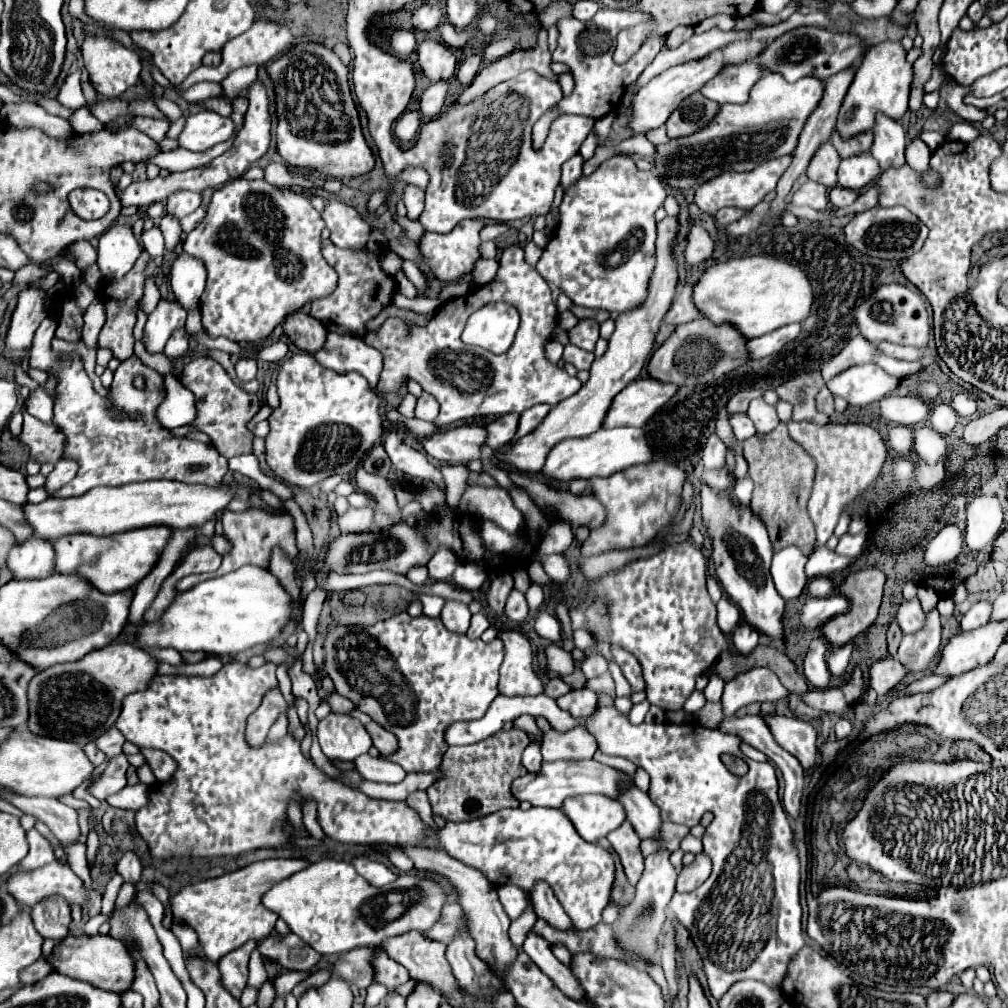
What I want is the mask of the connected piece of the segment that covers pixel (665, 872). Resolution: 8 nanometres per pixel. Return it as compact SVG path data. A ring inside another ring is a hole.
M659 848L651 856L645 858L645 872L641 880L637 882L637 894L633 902L623 910L623 916L613 924L613 932L621 944L623 950L635 954L637 958L643 960L655 960L657 958L657 936L661 932L661 926L665 922L665 908L675 892L675 880L677 880L677 870L669 860L671 852L667 848Z

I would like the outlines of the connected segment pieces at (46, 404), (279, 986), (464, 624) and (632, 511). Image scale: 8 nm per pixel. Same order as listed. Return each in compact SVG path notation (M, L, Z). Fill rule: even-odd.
M39 386L37 390L31 390L29 398L25 400L27 404L27 412L35 418L39 418L45 424L51 424L53 418L53 402L47 400L47 392L43 386Z
M283 972L281 976L277 976L273 980L273 988L275 988L277 996L285 996L287 992L291 992L305 976L307 976L307 972Z
M445 600L441 620L449 630L465 632L469 628L469 620L471 620L469 606L463 602L457 602L457 600Z
M649 462L627 468L609 478L591 478L589 484L595 492L595 498L605 506L607 518L603 526L591 530L589 538L581 546L581 556L589 558L611 550L627 550L649 544L655 534L677 516L683 480L685 472L667 462Z

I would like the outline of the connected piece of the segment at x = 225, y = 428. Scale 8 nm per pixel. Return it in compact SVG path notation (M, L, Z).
M195 358L183 368L181 384L189 388L195 394L197 402L197 420L193 426L197 426L201 432L209 434L215 448L221 452L221 456L231 458L239 454L251 454L253 452L253 438L255 434L247 428L251 418L259 412L259 398L255 394L243 392L231 376L215 362L213 358Z

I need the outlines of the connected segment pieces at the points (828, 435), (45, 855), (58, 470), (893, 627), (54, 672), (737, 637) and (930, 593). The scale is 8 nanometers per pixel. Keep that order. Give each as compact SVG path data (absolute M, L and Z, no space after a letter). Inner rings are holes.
M783 402L777 404L777 412L779 418L783 418L789 424L791 438L799 442L815 458L817 474L809 498L809 516L817 532L817 546L823 546L831 538L845 506L857 500L859 496L863 496L863 492L877 480L887 456L885 442L875 428L871 428L871 436L869 436L867 424L829 422L825 426L819 426L815 422L791 422L789 420L791 414ZM821 468L825 468L825 472Z
M35 828L27 832L27 842L29 842L29 854L19 862L21 870L31 872L31 870L43 868L45 864L51 864L57 860L51 844Z
M59 460L53 468L53 472L47 476L47 482L45 482L47 494L53 496L59 488L63 488L67 482L71 482L75 474L77 474L77 464L73 460Z
M891 622L891 624L889 624L889 630L887 630L887 644L889 644L887 652L889 652L891 656L895 656L895 650L899 648L899 642L901 642L901 636L903 636L903 632L901 632L901 628L897 626L897 622Z
M109 644L93 650L85 658L69 664L57 664L41 670L29 684L31 718L27 728L35 734L53 736L85 746L105 734L121 714L121 702L127 694L145 690L157 674L157 660L131 644Z
M741 622L741 626L735 630L733 634L733 644L735 648L743 654L743 656L749 656L755 648L757 648L757 642L759 642L759 632L755 628L751 628L747 622Z
M919 586L919 592L917 592L921 604L923 604L923 610L927 612L929 608L933 608L937 602L939 602L939 596L935 594L933 588L927 588L927 586Z

